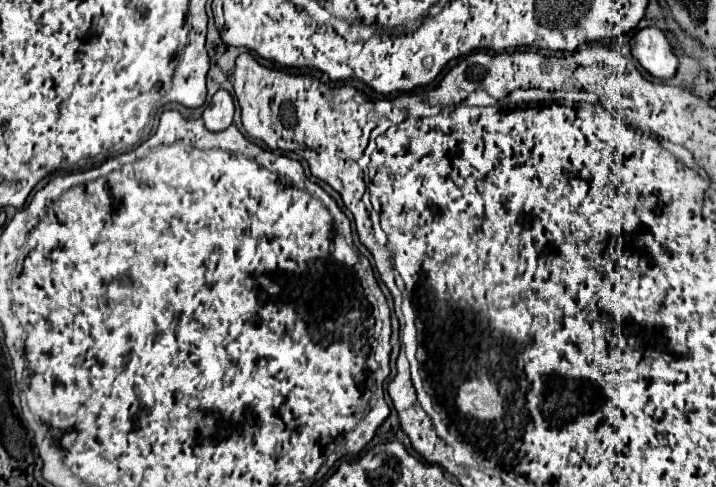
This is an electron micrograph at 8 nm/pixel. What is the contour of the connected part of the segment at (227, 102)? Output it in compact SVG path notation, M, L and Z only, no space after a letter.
M218 90L210 102L210 106L204 110L204 124L210 132L226 130L232 124L234 108L232 108L232 96L226 90Z

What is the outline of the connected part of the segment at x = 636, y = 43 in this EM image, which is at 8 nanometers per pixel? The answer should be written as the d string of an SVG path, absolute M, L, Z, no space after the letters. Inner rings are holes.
M650 26L636 32L630 42L632 56L654 76L668 80L678 70L678 58L664 30Z

